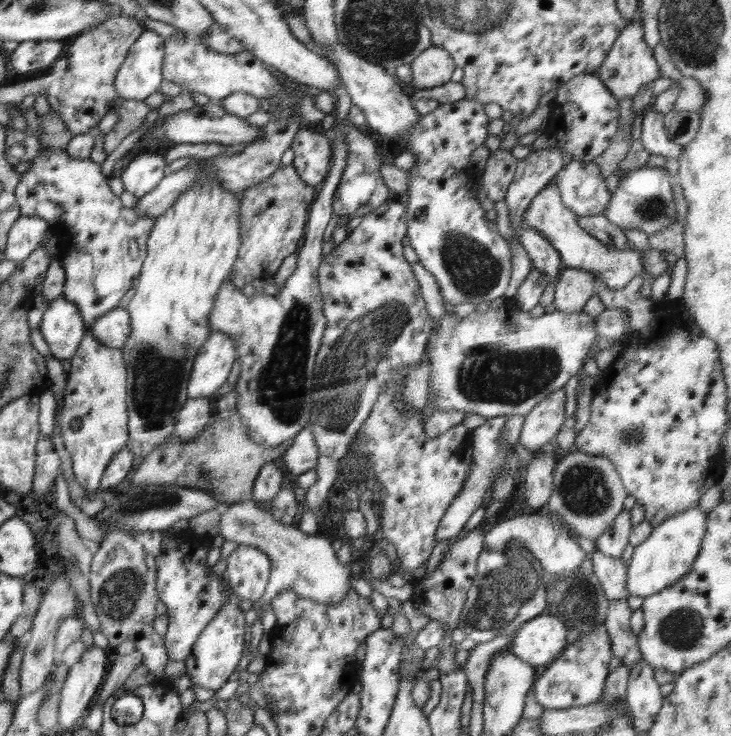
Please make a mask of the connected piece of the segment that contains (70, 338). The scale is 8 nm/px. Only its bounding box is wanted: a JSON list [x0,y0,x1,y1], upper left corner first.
[39,296,86,360]

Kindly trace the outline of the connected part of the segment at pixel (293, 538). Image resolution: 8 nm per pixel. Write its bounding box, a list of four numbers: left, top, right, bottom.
[219,500,355,617]

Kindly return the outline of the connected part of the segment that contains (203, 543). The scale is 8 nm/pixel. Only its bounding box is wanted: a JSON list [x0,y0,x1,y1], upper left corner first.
[155,529,228,662]

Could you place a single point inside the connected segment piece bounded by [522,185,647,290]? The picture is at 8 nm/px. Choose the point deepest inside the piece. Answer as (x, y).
(578, 249)

